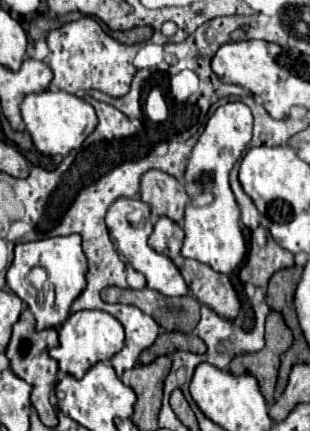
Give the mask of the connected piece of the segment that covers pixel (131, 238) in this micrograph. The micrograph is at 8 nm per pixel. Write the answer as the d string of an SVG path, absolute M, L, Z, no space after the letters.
M117 199L105 217L111 241L115 245L115 249L127 259L127 263L141 271L147 277L147 287L159 291L165 297L183 297L187 295L187 285L179 273L179 269L173 265L173 261L167 255L157 253L155 249L151 249L147 245L147 239L153 231L153 221L151 221L151 213L149 207L141 201L141 199Z

